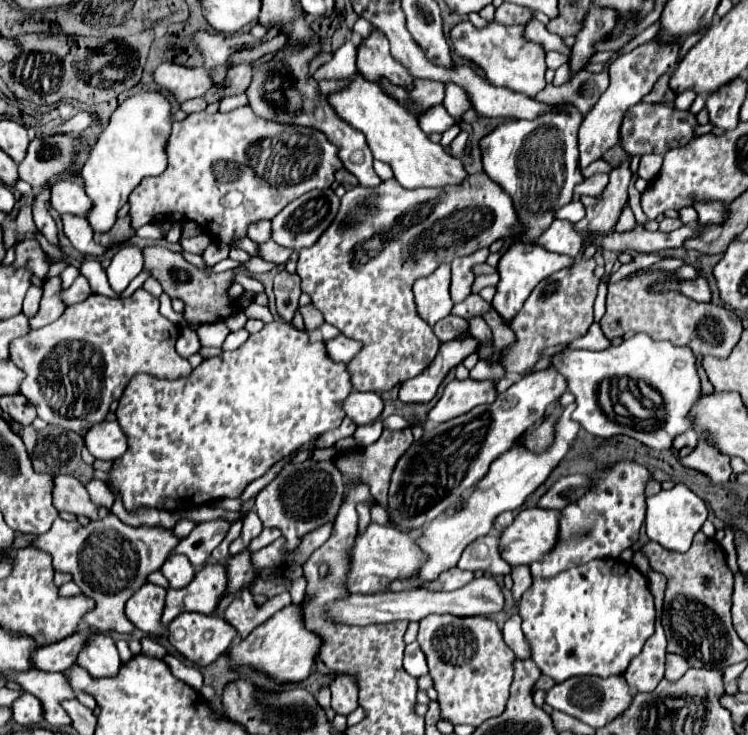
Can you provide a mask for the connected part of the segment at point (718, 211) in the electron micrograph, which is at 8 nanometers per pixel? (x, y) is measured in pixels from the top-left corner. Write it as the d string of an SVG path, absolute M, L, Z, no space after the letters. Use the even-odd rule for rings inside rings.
M695 202L693 208L697 210L699 224L701 226L713 226L713 224L723 224L727 220L727 204L723 202Z

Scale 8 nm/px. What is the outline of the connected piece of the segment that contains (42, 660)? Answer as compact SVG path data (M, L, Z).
M75 632L55 644L41 646L31 654L33 668L45 672L65 672L75 662L77 652L83 644L85 644L83 632Z

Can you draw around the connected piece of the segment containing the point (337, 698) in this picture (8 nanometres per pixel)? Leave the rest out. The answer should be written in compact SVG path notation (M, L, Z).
M339 676L331 684L331 708L335 714L351 714L359 704L357 704L357 684L351 680L351 676Z

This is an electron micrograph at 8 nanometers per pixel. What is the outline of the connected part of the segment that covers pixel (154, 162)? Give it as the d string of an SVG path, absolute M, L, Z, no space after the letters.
M139 92L111 114L107 128L89 148L83 166L85 192L93 200L93 210L87 214L87 220L95 232L107 232L115 224L117 210L127 202L129 194L143 178L159 176L167 168L165 148L171 122L171 102L161 92Z

